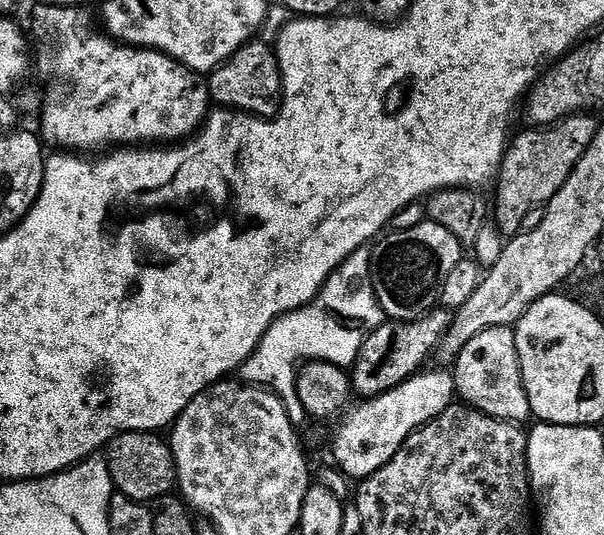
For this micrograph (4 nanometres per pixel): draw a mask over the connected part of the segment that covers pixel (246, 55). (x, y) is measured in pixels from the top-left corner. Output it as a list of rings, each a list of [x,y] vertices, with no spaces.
[[[264,40],[250,41],[238,53],[233,54],[224,65],[208,74],[207,80],[209,96],[214,106],[240,111],[262,119],[278,116],[283,100],[281,67],[277,63],[276,52]]]

